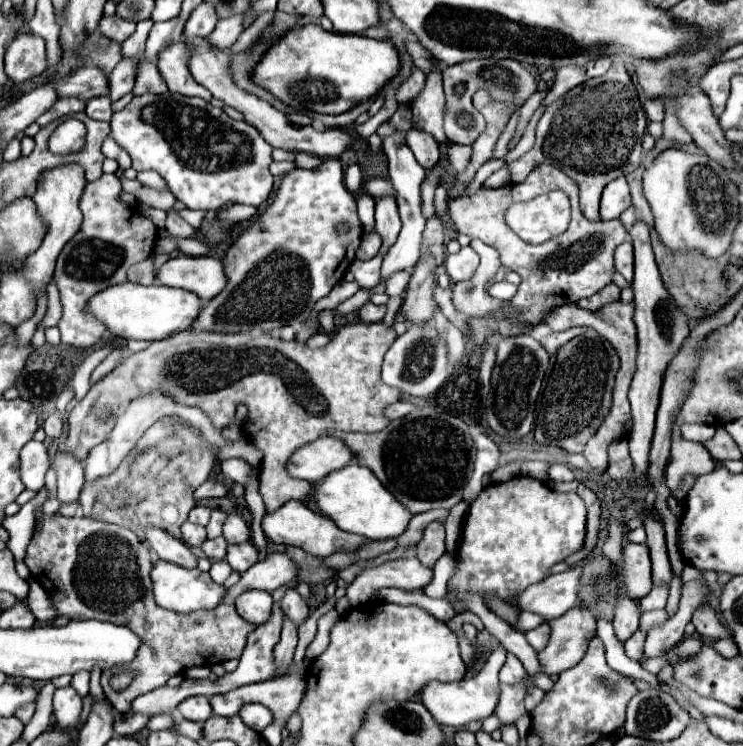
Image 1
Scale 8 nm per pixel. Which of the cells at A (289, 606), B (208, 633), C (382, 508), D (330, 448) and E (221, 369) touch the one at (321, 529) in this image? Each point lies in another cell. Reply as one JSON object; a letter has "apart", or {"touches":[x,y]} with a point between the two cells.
{"A":"apart","B":"apart","C":{"touches":[342,529]},"D":"apart","E":{"touches":[284,504]}}

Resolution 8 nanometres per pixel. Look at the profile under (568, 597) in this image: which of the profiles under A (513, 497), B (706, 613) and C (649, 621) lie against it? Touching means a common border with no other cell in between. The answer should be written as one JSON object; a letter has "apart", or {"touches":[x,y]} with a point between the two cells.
{"A":{"touches":[529,586]},"B":"apart","C":"apart"}

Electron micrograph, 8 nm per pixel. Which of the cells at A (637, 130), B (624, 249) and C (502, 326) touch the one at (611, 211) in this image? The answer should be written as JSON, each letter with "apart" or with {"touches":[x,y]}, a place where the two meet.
{"A":{"touches":[602,191]},"B":"apart","C":{"touches":[609,219]}}

